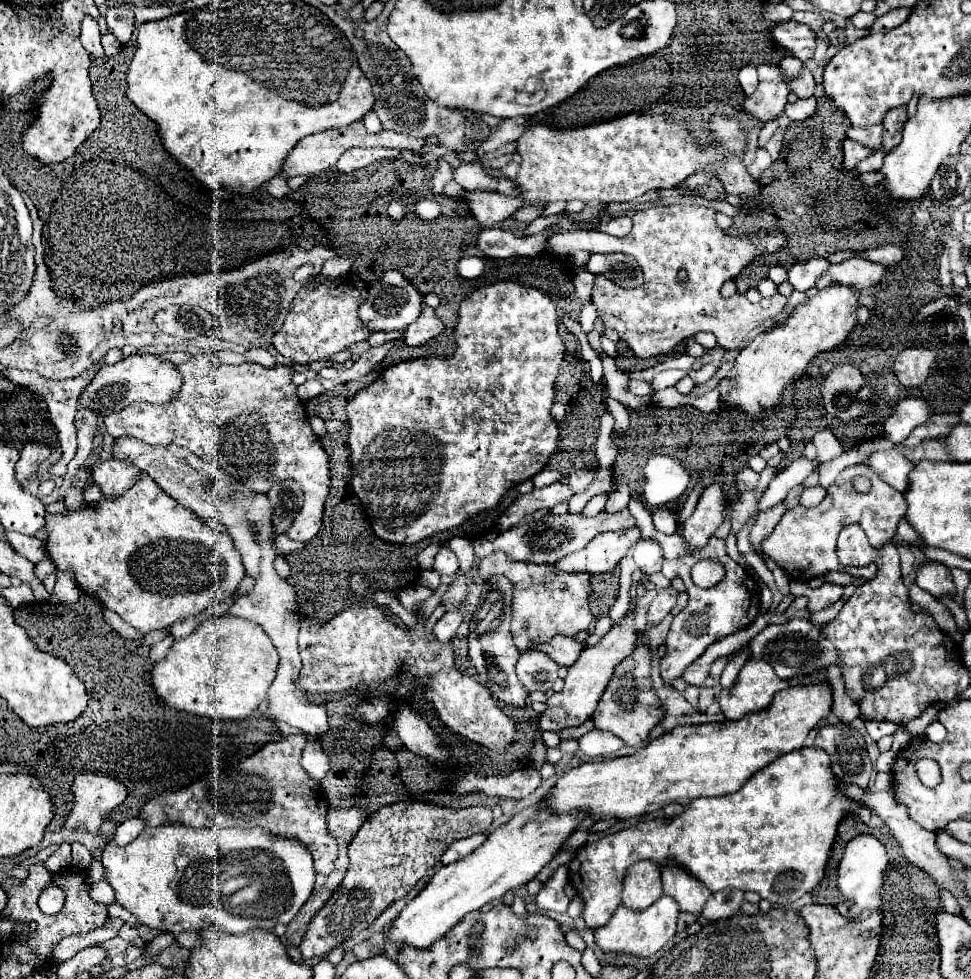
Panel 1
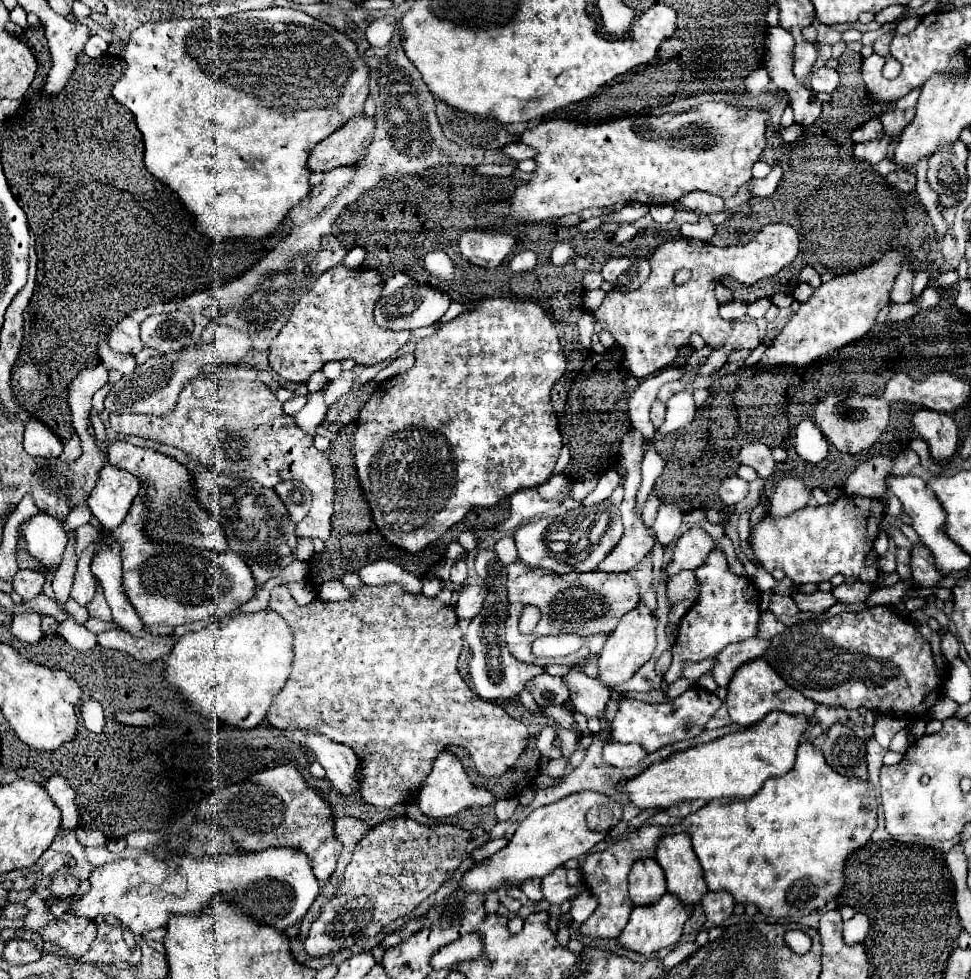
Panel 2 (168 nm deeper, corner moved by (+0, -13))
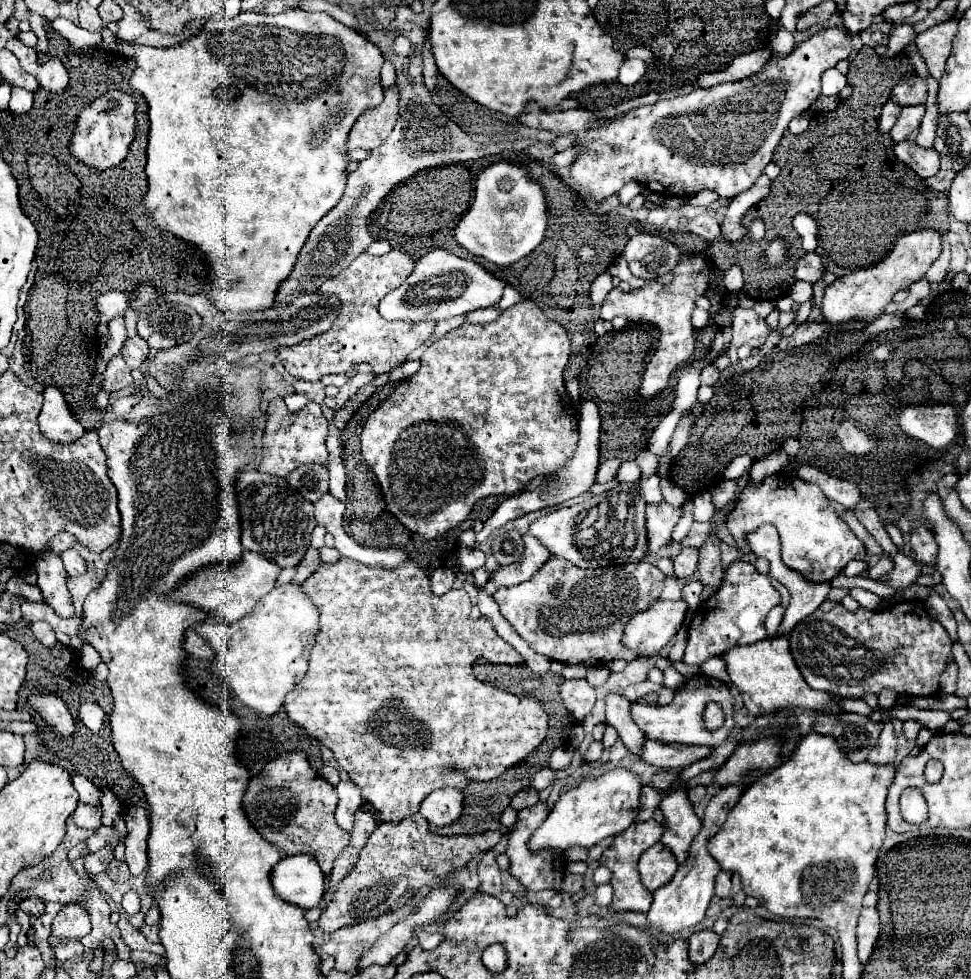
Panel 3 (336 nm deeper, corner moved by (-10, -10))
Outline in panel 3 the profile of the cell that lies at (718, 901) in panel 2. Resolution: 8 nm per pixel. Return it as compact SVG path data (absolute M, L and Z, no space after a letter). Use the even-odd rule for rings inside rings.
M721 870L715 882L715 894L721 898L733 898L741 890L741 878L737 872Z

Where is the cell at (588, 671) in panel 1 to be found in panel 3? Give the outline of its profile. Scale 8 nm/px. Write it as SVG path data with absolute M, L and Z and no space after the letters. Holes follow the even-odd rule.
M657 600L651 608L629 620L623 644L637 650L641 658L659 652L659 648L665 646L681 628L685 612L685 600Z

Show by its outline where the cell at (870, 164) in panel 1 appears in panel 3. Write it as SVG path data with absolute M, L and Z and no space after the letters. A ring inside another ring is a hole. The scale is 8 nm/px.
M901 140L895 144L895 154L901 162L917 172L921 178L931 178L939 172L941 154L935 148L921 148L913 140Z

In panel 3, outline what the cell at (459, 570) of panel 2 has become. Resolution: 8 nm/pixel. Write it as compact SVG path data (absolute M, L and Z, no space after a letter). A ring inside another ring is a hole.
M463 548L461 552L459 552L459 566L463 566L463 568L467 568L467 570L475 570L475 568L481 568L483 564L485 564L485 552L481 552L481 550L475 550L475 548Z

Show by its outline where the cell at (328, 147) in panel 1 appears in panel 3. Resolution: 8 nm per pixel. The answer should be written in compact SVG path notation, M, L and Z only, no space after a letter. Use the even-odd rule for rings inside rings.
M393 84L385 88L385 98L379 106L365 110L351 134L349 134L349 148L377 148L383 144L383 138L389 136L393 124L399 116L399 88Z

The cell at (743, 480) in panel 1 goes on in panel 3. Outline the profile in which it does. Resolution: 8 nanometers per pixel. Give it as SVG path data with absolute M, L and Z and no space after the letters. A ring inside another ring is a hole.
M735 480L719 482L719 484L711 490L713 506L715 506L717 510L721 510L729 500L733 500L733 496L735 496L735 488L737 488L737 482L735 482Z

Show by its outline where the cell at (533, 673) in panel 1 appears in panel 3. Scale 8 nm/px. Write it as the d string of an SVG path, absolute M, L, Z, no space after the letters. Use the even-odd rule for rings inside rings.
M565 680L561 684L561 698L565 702L565 708L573 712L573 718L577 722L583 722L585 716L593 710L595 706L595 688L585 680Z

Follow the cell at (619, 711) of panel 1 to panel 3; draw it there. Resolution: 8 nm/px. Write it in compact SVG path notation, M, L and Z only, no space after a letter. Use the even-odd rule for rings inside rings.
M693 676L687 678L675 692L675 698L667 706L647 706L647 704L631 704L631 716L635 724L643 730L649 740L659 742L675 742L675 744L701 744L717 748L733 728L733 696L725 682L711 676ZM709 702L719 702L725 710L725 724L717 730L707 730L703 724L703 712Z

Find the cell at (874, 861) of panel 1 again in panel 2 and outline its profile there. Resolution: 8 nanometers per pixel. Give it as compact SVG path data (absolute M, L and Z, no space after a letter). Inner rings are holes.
M855 913L849 921L843 923L843 937L847 943L857 943L863 941L869 931L869 917L863 913Z

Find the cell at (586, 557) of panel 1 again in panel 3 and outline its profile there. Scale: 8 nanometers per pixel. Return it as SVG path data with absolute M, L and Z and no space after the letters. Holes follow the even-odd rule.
M649 504L647 506L647 532L649 532L649 554L655 554L663 544L671 540L673 528L679 522L683 508L673 508L669 504Z

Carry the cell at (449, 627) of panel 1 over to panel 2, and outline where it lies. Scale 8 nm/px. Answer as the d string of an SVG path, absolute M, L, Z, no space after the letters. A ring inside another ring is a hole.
M475 585L461 587L459 601L457 601L457 607L455 607L457 619L471 619L471 617L475 617L479 613L481 605L483 605L485 593L487 593L485 587L475 587Z

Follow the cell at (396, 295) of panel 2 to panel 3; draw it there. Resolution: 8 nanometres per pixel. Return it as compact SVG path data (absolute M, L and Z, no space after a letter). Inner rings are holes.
M431 250L417 262L417 268L405 280L405 284L395 288L381 300L379 314L385 320L409 320L409 322L437 320L439 322L473 310L495 306L501 300L505 286L507 284L503 280L495 278L481 264L473 260L459 258L447 250Z

